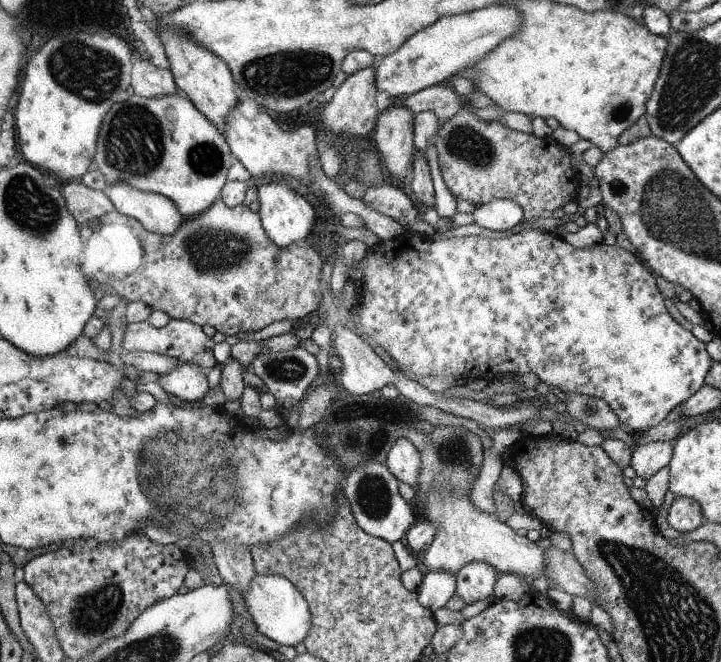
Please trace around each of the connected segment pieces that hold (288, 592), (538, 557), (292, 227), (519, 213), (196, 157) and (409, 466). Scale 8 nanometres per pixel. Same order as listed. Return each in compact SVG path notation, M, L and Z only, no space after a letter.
M255 572L244 602L257 625L257 630L282 646L298 646L308 636L312 628L311 612L306 599L296 587L278 575L258 575Z
M434 487L429 494L425 513L428 521L437 528L437 535L434 537L434 542L423 552L422 561L426 565L428 572L430 571L448 571L457 572L470 562L484 561L492 565L499 574L514 573L524 577L531 575L534 579L545 576L545 568L547 563L543 560L542 543L533 544L526 537L519 536L511 527L499 521L493 512L486 512L479 509L471 499L471 492L468 491L465 495L455 495L448 489Z
M266 183L258 187L259 212L262 226L271 243L281 249L295 242L307 241L314 224L314 210L307 196L290 189L286 183Z
M494 199L477 206L473 212L473 220L490 230L508 230L525 222L525 212L513 200Z
M180 90L150 98L134 94L128 100L114 104L102 123L97 154L93 158L96 170L104 174L107 186L124 181L141 191L163 194L177 204L184 218L203 213L217 202L234 160L225 136Z
M406 438L396 440L385 462L390 472L411 487L416 487L421 471L421 452Z

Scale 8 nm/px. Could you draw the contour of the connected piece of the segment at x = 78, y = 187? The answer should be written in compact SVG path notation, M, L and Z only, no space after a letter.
M81 180L68 181L60 185L59 189L64 194L70 214L74 215L78 224L86 225L86 222L96 220L116 209L105 191L92 189Z

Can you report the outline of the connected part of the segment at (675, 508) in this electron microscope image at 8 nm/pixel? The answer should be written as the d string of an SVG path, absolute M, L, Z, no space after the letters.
M681 496L673 500L669 508L667 522L678 532L692 532L705 522L705 516L698 501Z

